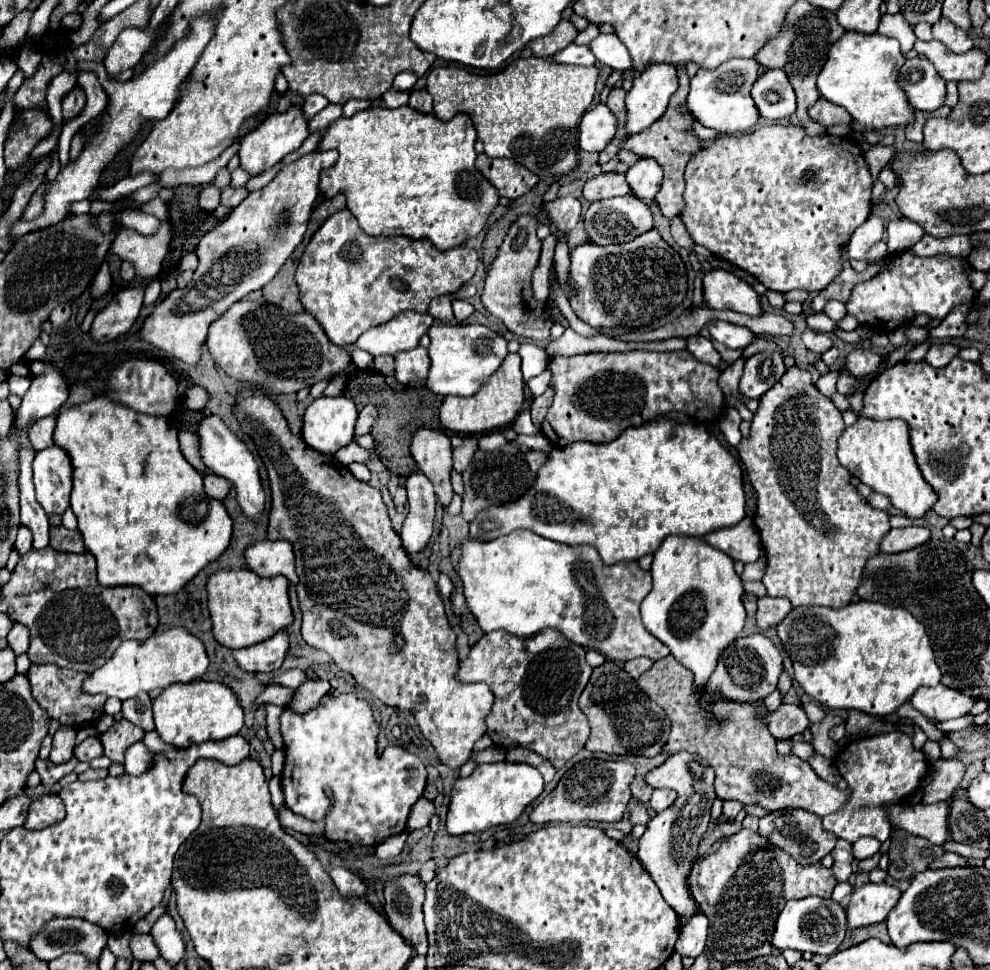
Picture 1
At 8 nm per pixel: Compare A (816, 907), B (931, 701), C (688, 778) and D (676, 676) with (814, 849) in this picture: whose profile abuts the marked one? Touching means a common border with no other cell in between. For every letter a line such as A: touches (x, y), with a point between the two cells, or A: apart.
A: apart
B: apart
C: apart
D: touches (797, 808)

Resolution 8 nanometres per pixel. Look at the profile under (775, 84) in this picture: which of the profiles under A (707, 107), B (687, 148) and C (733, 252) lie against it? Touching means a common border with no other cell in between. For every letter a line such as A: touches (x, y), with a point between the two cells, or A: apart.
A: touches (754, 100)
B: apart
C: touches (775, 122)

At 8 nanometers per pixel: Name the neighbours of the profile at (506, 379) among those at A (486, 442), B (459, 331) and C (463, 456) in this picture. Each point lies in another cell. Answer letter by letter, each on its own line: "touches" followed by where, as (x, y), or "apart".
A: touches (489, 431)
B: touches (496, 370)
C: touches (464, 435)

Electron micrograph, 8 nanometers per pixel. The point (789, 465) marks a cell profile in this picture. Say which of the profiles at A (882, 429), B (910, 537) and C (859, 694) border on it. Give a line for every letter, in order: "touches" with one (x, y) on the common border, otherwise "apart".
A: touches (837, 456)
B: touches (882, 539)
C: touches (823, 606)

